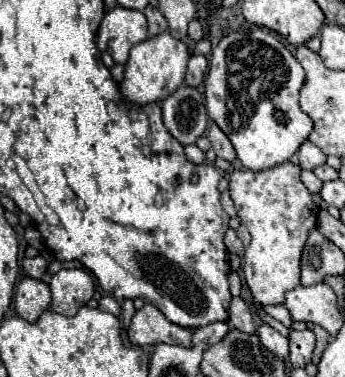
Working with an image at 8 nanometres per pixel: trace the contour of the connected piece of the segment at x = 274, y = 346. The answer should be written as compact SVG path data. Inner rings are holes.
M260 325L258 327L258 337L260 337L260 341L262 341L262 345L266 347L266 349L270 349L274 355L278 355L278 357L282 357L282 359L286 359L288 357L288 339L284 337L284 335L280 335L274 327L270 327L270 325Z

